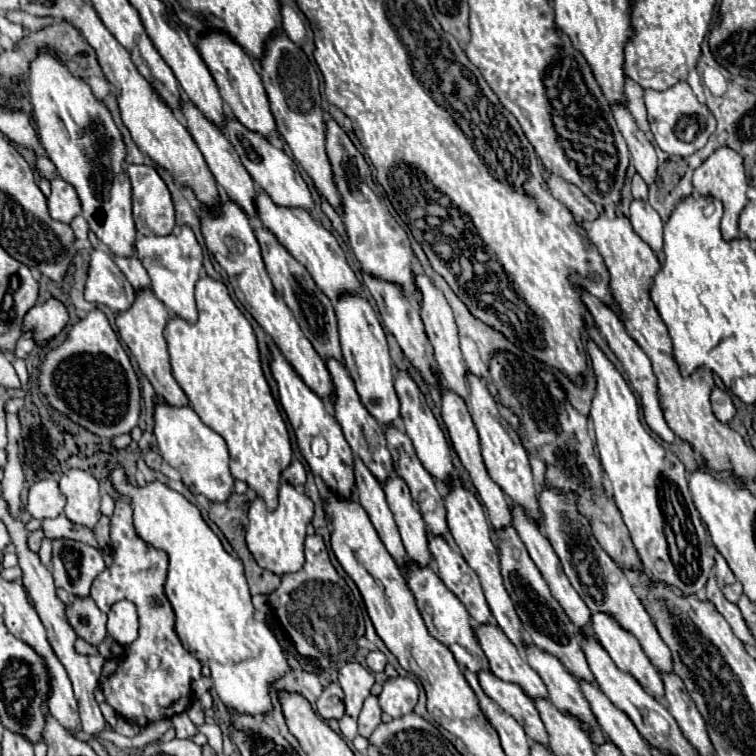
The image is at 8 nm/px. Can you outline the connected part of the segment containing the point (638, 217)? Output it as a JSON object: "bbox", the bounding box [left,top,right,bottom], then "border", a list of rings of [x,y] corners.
{"bbox":[630,200,662,250],"border":[[[632,200],[630,222],[634,232],[654,250],[662,250],[662,220],[658,212],[644,200]]]}

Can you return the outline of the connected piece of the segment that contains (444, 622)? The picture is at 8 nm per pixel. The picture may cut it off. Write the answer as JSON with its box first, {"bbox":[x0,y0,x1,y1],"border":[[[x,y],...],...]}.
{"bbox":[404,562,488,674],"border":[[[412,562],[404,574],[408,578],[408,586],[410,586],[410,590],[418,602],[418,610],[420,610],[426,626],[428,626],[430,636],[434,636],[438,642],[442,642],[454,654],[456,662],[462,668],[466,668],[474,674],[488,670],[488,660],[486,660],[486,656],[484,656],[484,652],[476,640],[474,628],[470,624],[472,620],[470,620],[470,614],[466,612],[464,604],[444,586],[444,582],[434,574],[432,568],[420,568]]]}

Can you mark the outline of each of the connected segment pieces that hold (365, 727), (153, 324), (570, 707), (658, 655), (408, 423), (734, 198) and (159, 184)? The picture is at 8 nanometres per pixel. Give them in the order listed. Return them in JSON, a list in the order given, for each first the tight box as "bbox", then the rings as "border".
[{"bbox":[358,696,382,738],"border":[[[368,696],[364,702],[364,708],[358,716],[358,734],[368,738],[378,728],[380,716],[382,716],[382,710],[378,706],[378,696]]]},{"bbox":[116,290,188,406],"border":[[[142,290],[136,294],[136,302],[132,304],[130,310],[118,314],[116,318],[116,326],[120,332],[120,338],[126,342],[126,346],[130,348],[132,356],[138,362],[138,368],[142,370],[142,374],[150,380],[154,392],[170,406],[188,406],[188,396],[184,394],[184,390],[178,386],[178,382],[174,380],[172,372],[170,372],[170,356],[168,356],[168,346],[164,340],[164,326],[168,324],[168,310],[166,306],[150,292],[150,290]]]},{"bbox":[526,644,608,748],"border":[[[534,644],[526,646],[526,660],[528,660],[528,664],[538,672],[538,676],[542,678],[542,682],[546,684],[546,688],[548,688],[548,692],[550,692],[550,702],[552,702],[560,712],[570,712],[570,716],[574,716],[574,718],[578,720],[578,724],[582,724],[582,730],[590,736],[594,748],[606,744],[606,742],[608,742],[608,736],[606,736],[606,734],[602,732],[602,728],[598,726],[598,720],[594,720],[594,712],[592,712],[588,700],[582,696],[582,690],[580,690],[576,678],[574,678],[570,672],[564,670],[564,666],[560,664],[560,660],[554,658],[554,656],[550,656],[548,652],[536,648]]]},{"bbox":[540,488,672,672],"border":[[[544,488],[540,492],[540,508],[542,508],[542,532],[550,540],[554,552],[558,554],[562,568],[574,586],[574,590],[580,594],[580,598],[586,602],[590,612],[606,612],[610,618],[614,618],[620,628],[630,632],[642,646],[648,660],[654,664],[658,672],[672,672],[672,656],[668,646],[662,642],[660,634],[656,632],[648,612],[644,610],[642,602],[634,594],[630,582],[622,574],[622,570],[612,562],[612,558],[600,548],[600,544],[590,534],[588,520],[576,510],[574,496],[562,496],[550,488]]]},{"bbox":[396,372,456,486],"border":[[[398,372],[396,376],[396,394],[400,398],[400,410],[402,410],[402,424],[404,424],[404,430],[406,434],[410,436],[414,448],[416,448],[416,454],[422,462],[422,466],[430,472],[430,476],[434,476],[438,482],[442,482],[446,486],[446,480],[450,480],[450,476],[456,476],[454,474],[454,466],[452,466],[452,456],[450,456],[450,446],[444,438],[444,432],[440,430],[432,410],[428,408],[422,392],[418,390],[418,386],[414,384],[414,380],[406,374],[406,372]]]},{"bbox":[694,148,748,240],"border":[[[718,148],[714,150],[696,170],[694,170],[694,190],[698,194],[710,194],[716,196],[718,200],[722,200],[724,204],[724,216],[722,216],[722,236],[724,240],[734,240],[740,236],[738,230],[738,216],[744,210],[748,198],[746,198],[746,190],[748,190],[748,180],[744,174],[744,162],[742,156],[738,156],[738,152],[734,152],[732,148]]]},{"bbox":[126,164,174,236],"border":[[[130,164],[126,168],[132,182],[132,202],[134,202],[134,222],[136,230],[144,236],[166,236],[174,230],[174,204],[164,180],[158,176],[154,166]]]}]

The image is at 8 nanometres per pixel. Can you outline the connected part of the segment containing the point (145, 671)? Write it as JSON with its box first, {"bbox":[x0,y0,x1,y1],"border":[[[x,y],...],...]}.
{"bbox":[90,498,200,726],"border":[[[124,498],[116,500],[116,510],[110,518],[110,548],[114,564],[96,576],[90,596],[104,613],[108,613],[120,598],[134,602],[140,632],[126,648],[124,658],[106,660],[98,688],[116,714],[138,726],[146,726],[162,718],[172,718],[188,708],[192,698],[192,680],[200,678],[200,662],[184,650],[174,632],[174,610],[164,594],[168,556],[138,538],[132,524],[132,506]]]}

